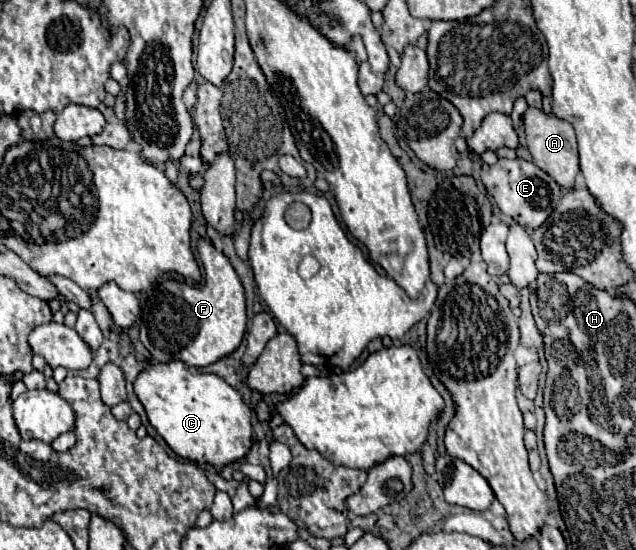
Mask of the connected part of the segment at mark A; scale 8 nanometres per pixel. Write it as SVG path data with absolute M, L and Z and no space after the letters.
M529 108L523 116L525 136L527 136L527 148L533 156L533 164L537 164L541 170L545 170L561 188L571 190L575 184L575 176L579 174L579 156L577 156L577 136L569 122L559 120L555 116L547 116L543 110Z

